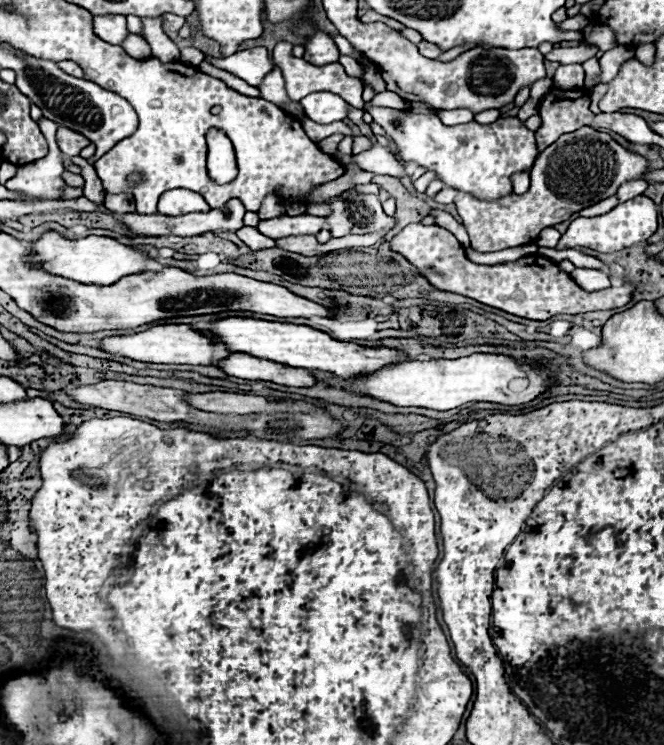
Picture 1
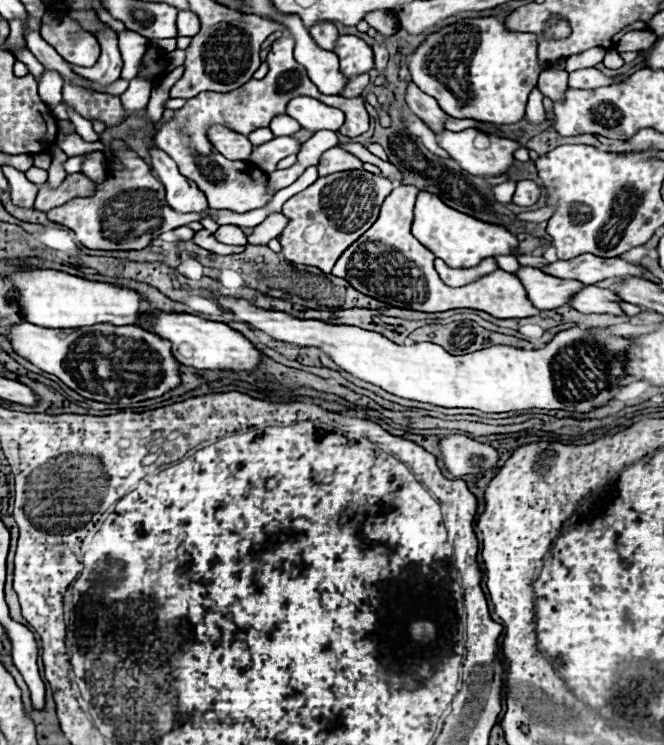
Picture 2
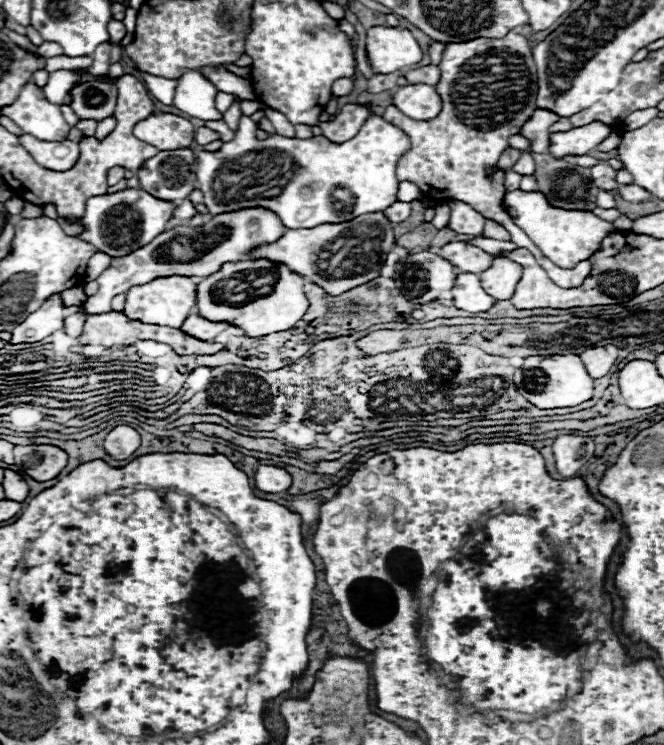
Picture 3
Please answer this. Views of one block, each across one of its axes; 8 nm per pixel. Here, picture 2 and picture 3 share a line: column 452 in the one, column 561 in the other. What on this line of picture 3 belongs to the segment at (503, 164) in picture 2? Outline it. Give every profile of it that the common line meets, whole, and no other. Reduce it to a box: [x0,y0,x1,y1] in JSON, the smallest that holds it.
[550,122,612,158]

